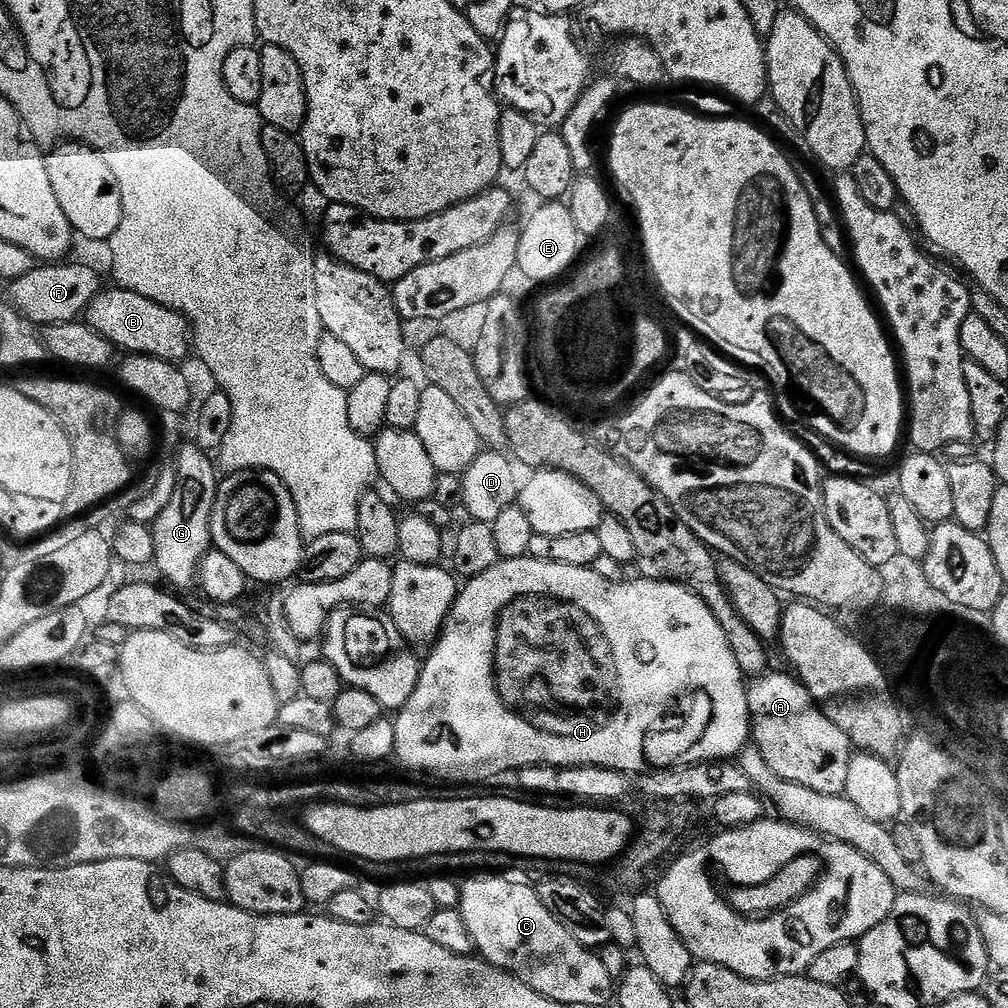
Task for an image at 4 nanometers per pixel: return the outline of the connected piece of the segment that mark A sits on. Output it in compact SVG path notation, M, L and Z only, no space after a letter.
M772 670L753 679L747 689L748 714L752 717L750 736L758 750L762 750L766 766L770 766L778 778L798 786L810 786L810 790L818 790L818 794L844 795L853 746L846 734L830 722L799 679Z

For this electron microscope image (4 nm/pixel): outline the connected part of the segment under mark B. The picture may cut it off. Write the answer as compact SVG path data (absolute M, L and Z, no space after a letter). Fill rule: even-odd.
M119 286L111 287L105 287L90 302L86 323L117 349L125 348L125 353L183 361L183 356L190 352L188 319L158 302L150 302L150 298L142 298L142 294L134 294Z

